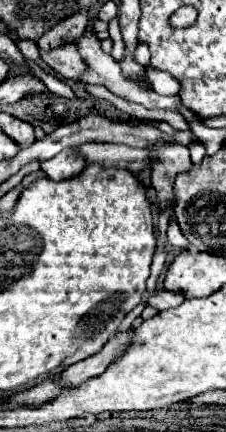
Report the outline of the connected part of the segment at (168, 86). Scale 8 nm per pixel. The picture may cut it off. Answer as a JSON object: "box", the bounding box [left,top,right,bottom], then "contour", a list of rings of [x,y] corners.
{"box":[146,66,180,94],"contour":[[[148,66],[146,68],[146,74],[148,74],[148,82],[152,84],[152,90],[154,92],[158,92],[158,94],[178,94],[180,84],[168,72],[158,70],[154,66]]]}

